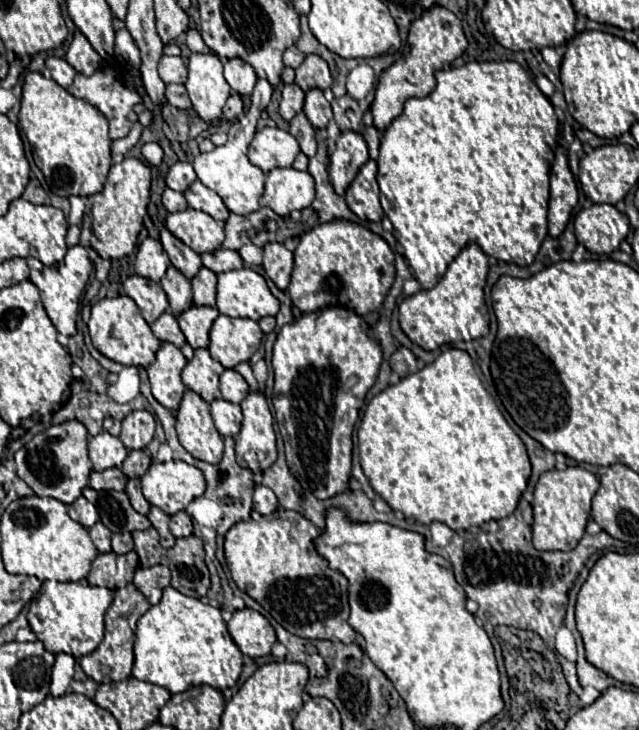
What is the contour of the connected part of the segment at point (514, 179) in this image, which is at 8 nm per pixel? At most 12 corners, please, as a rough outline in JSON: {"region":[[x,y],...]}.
{"region":[[517,61],[435,73],[377,183],[431,289],[531,265],[559,123]]}

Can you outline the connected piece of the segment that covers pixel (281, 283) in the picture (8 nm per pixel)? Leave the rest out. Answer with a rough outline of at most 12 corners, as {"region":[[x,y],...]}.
{"region":[[267,243],[263,269],[287,289],[293,253],[283,243]]}

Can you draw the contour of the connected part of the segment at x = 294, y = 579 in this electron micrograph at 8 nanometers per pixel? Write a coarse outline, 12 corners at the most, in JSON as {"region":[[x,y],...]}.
{"region":[[301,513],[225,535],[233,581],[287,631],[353,643],[347,581]]}

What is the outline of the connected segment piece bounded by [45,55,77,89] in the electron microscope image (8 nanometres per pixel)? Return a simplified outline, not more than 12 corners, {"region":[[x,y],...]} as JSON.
{"region":[[49,55],[45,65],[51,77],[69,87],[75,69],[63,59]]}

